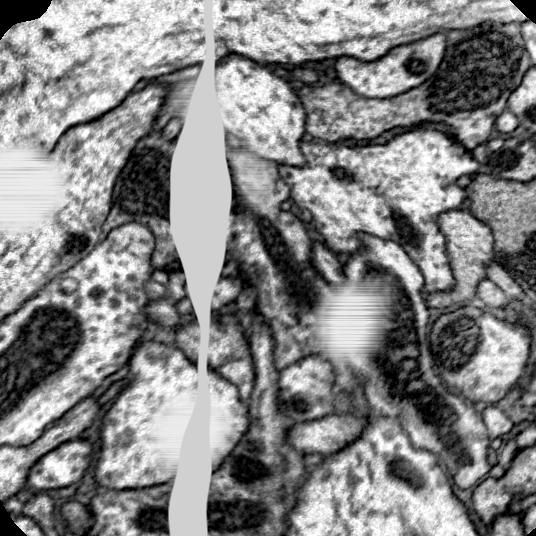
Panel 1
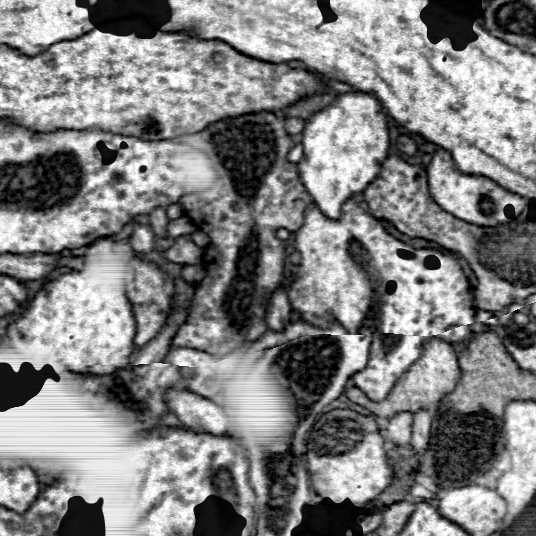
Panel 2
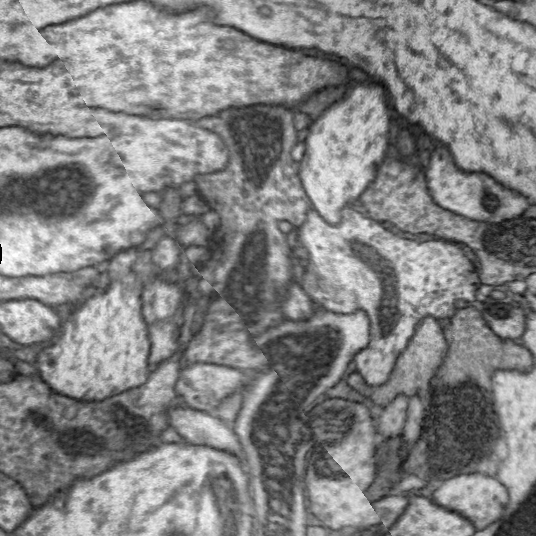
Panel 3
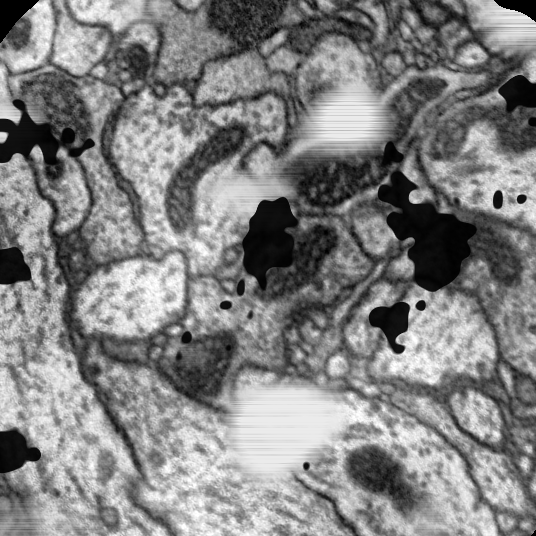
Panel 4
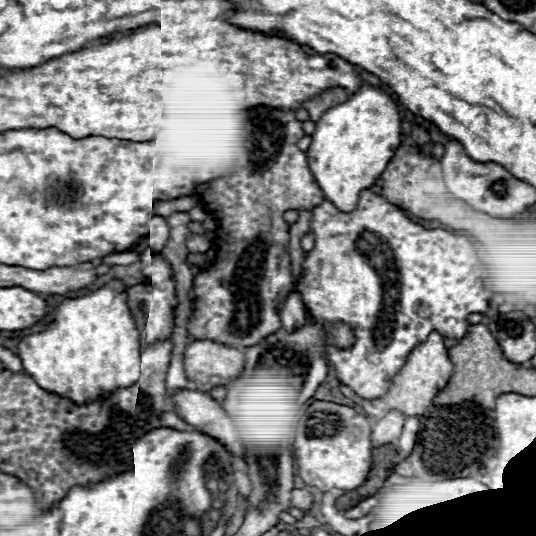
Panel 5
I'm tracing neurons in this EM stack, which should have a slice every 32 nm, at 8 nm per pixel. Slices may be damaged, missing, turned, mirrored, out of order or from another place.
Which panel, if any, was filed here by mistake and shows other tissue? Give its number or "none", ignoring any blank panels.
none

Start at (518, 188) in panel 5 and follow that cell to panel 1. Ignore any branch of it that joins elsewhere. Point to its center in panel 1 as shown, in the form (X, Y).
(398, 72)

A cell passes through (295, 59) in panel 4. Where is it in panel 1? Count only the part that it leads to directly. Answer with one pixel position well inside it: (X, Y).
(489, 293)

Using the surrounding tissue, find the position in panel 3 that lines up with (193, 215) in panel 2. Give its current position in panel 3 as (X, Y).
(206, 194)

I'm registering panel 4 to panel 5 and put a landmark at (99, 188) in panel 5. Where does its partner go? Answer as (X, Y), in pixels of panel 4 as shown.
(342, 449)

